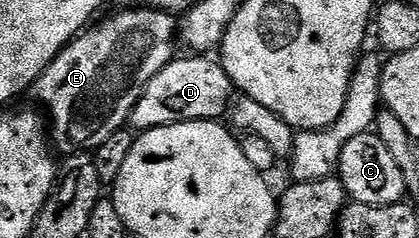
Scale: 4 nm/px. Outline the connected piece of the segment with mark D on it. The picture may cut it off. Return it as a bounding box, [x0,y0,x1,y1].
[129,54,235,133]

